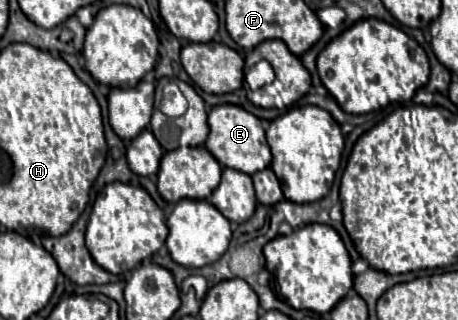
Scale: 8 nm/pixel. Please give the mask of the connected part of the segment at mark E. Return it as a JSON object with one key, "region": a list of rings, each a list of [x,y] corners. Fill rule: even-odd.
{"region":[[[230,103],[216,105],[208,113],[208,125],[210,125],[210,135],[204,145],[210,153],[214,153],[214,157],[222,167],[230,167],[254,175],[258,169],[266,169],[270,165],[272,153],[264,137],[262,121],[256,115],[248,113],[238,105],[230,105]]]}

